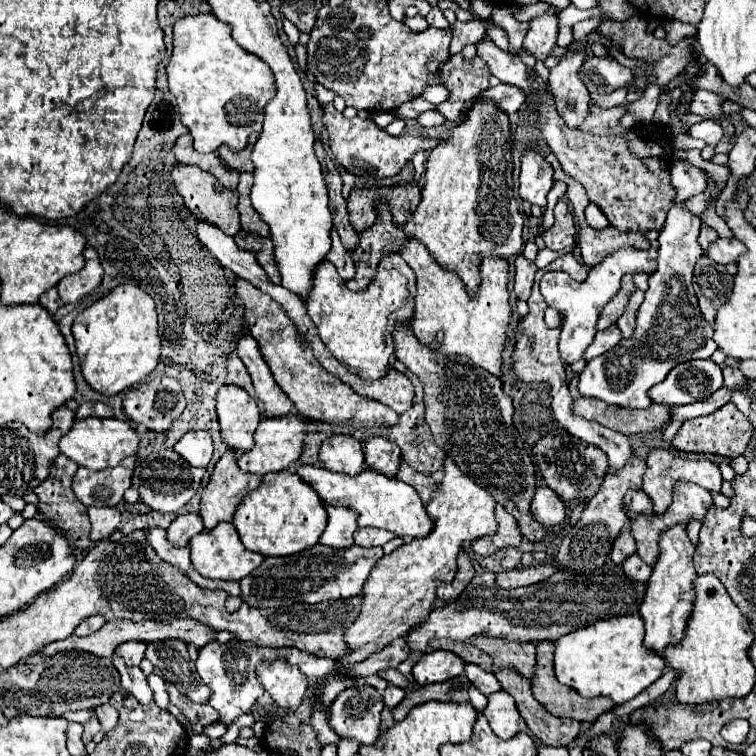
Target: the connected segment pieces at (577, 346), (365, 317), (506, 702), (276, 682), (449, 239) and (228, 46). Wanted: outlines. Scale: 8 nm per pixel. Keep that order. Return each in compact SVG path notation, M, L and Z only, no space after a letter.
M623 247L611 255L607 255L599 265L591 267L589 277L583 283L573 281L567 273L563 271L547 271L541 279L541 295L545 297L547 305L557 309L565 319L563 319L563 329L561 329L561 341L559 341L559 353L561 359L569 365L575 363L583 357L585 349L591 345L595 333L597 333L597 319L609 303L619 287L621 287L621 277L627 273L647 273L653 275L657 269L657 249L635 249L635 247Z
M387 255L379 263L375 279L365 291L349 291L345 281L339 277L333 263L323 261L315 271L315 287L311 299L305 299L307 311L319 329L323 343L329 351L361 379L381 379L391 369L395 353L393 327L403 321L411 327L415 307L415 273L403 261L401 255Z
M505 691L487 695L487 705L481 713L487 717L493 733L499 739L511 739L519 731L525 731L531 735L531 731L527 731L527 725L523 723L523 717L515 707L515 701Z
M277 659L273 663L259 663L257 675L281 709L295 711L301 705L309 681L299 667L289 665L285 659Z
M479 101L473 105L473 109L459 119L457 125L453 127L447 127L447 133L445 133L445 139L441 141L439 147L435 147L431 153L429 153L429 161L427 161L427 169L425 169L425 175L423 175L423 181L421 181L421 203L417 205L417 209L413 211L413 215L407 219L407 223L403 225L403 231L407 237L413 237L417 239L419 243L423 243L431 257L447 271L453 271L459 275L459 279L465 283L467 287L467 295L475 297L477 295L477 289L479 289L479 283L481 283L481 273L479 273L479 267L481 267L481 261L485 257L491 257L491 259L511 259L511 257L517 257L519 251L521 251L521 245L523 245L523 239L521 239L521 231L523 231L523 213L519 211L519 201L515 199L515 191L513 191L513 153L511 153L511 127L509 127L509 115L503 115L503 111L495 109L489 101Z
M213 13L179 19L173 35L173 55L167 65L169 91L177 99L183 125L195 139L195 149L211 153L227 145L231 151L243 151L249 135L261 129L265 105L275 95L271 69L257 55L235 43L231 27Z

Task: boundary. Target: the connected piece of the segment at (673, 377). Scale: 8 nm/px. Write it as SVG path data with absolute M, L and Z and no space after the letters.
M693 359L673 367L665 381L651 387L647 395L653 403L677 407L707 399L721 385L723 377L719 365L715 365L711 359Z

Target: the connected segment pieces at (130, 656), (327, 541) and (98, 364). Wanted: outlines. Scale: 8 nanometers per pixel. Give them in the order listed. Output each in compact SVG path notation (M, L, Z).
M127 641L127 643L121 643L115 653L127 663L127 665L139 665L145 657L145 649L147 649L147 643L145 641Z
M327 503L325 509L329 513L329 523L325 533L319 537L319 543L329 547L339 547L339 549L353 545L353 533L359 527L357 511L351 511L349 507L333 507Z
M119 285L109 295L81 311L73 321L77 357L85 381L101 395L117 395L143 381L159 363L161 339L157 335L157 309L143 289Z

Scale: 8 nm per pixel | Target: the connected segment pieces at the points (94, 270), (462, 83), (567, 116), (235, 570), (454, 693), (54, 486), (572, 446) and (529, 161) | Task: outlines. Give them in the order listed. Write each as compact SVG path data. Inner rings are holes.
M93 247L85 249L85 259L87 259L87 263L81 271L65 275L57 283L57 291L65 303L75 303L77 299L81 299L89 291L93 291L103 279L103 267L101 267L99 255Z
M453 55L441 69L443 85L451 89L451 101L469 101L489 87L491 71L479 57L467 61L463 55Z
M571 41L567 53L549 71L549 87L555 95L557 111L569 127L581 125L589 113L589 91L577 77L577 69L583 65L585 59L587 47L581 41ZM567 101L573 101L575 105L567 107Z
M219 523L215 529L195 535L195 539L191 539L189 547L191 547L191 563L193 563L195 571L203 577L209 577L209 579L241 581L253 569L257 569L265 559L261 553L253 553L253 551L245 549L233 523Z
M459 675L455 679L443 681L443 683L435 683L435 685L427 685L427 687L419 687L417 691L413 691L411 695L407 695L395 709L393 709L393 719L395 721L403 721L407 717L407 713L427 701L469 701L467 689L471 687L469 679L465 675Z
M57 455L57 459L51 465L51 475L39 485L35 487L35 495L39 497L39 513L57 529L65 531L67 539L75 545L75 549L89 549L91 541L89 541L89 515L87 515L87 507L73 495L71 489L71 479L77 471L77 463L73 463L71 459L67 459L65 455Z
M571 435L567 437L543 437L533 447L539 471L543 473L545 483L563 499L563 501L581 501L591 499L603 481L603 475L607 473L607 455L599 451L599 447L591 447L589 443L583 443L581 439L575 439Z
M527 149L521 155L521 175L519 175L519 197L545 207L547 193L553 187L553 169L551 165L535 151Z

